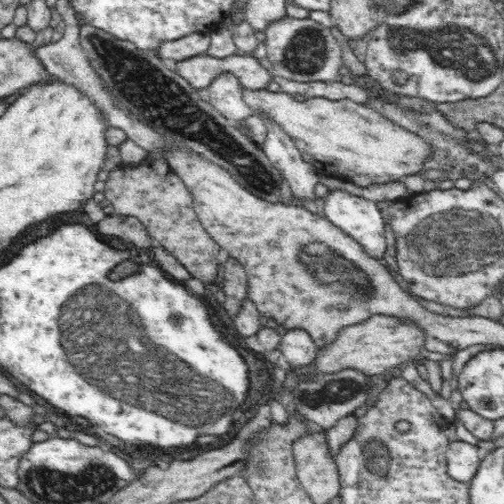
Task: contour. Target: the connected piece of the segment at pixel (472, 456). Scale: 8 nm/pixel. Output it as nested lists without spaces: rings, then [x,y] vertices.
[[[452,441],[446,451],[448,474],[463,483],[469,483],[480,468],[480,450],[464,441]]]

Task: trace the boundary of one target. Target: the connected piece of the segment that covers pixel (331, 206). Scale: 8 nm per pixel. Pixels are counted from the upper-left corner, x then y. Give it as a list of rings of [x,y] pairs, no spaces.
[[[334,190],[328,192],[328,197],[324,202],[324,214],[326,218],[342,229],[346,234],[350,235],[356,242],[358,242],[368,252],[370,257],[375,257],[376,260],[384,259],[387,251],[386,239],[384,238],[384,206],[378,204],[376,201],[367,200],[360,197],[352,191]]]

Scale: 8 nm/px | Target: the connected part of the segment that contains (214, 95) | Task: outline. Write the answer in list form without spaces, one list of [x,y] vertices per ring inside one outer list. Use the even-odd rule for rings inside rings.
[[[224,71],[215,76],[208,86],[209,102],[222,116],[234,122],[247,119],[253,115],[253,110],[243,99],[240,79],[230,71]]]

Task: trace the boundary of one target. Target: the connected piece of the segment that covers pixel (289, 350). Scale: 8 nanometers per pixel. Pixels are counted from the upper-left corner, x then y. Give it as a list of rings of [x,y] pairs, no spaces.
[[[298,328],[282,335],[279,348],[292,367],[296,368],[309,365],[317,355],[318,349],[310,334]]]

